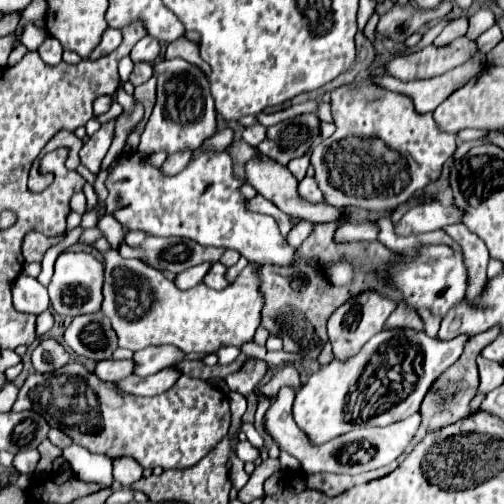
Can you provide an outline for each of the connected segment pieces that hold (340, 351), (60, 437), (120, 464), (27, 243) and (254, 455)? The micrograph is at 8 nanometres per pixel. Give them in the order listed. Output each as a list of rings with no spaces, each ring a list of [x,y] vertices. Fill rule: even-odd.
[[[364,292],[360,294],[358,298],[352,298],[348,300],[346,304],[342,304],[328,320],[328,336],[330,336],[330,342],[332,342],[332,348],[334,348],[334,356],[338,360],[348,360],[350,356],[356,356],[360,352],[360,348],[374,336],[378,334],[388,316],[396,310],[396,302],[388,300],[388,298],[382,298],[380,294],[376,292]]]
[[[52,428],[52,430],[50,430],[50,434],[48,434],[48,440],[50,440],[54,446],[62,448],[62,450],[64,450],[64,448],[68,448],[68,446],[72,444],[72,440],[70,440],[70,438],[68,438],[64,432],[60,432],[58,428]]]
[[[114,458],[114,480],[122,486],[130,486],[132,482],[142,478],[142,466],[130,458]]]
[[[30,232],[26,234],[24,238],[24,244],[22,244],[22,252],[24,252],[24,260],[26,262],[40,262],[42,256],[46,254],[46,250],[58,242],[62,242],[66,238],[66,234],[60,234],[56,238],[48,238],[40,232]]]
[[[244,440],[244,442],[238,444],[238,458],[244,460],[244,462],[258,462],[258,458],[260,458],[260,450],[254,448],[248,440]]]

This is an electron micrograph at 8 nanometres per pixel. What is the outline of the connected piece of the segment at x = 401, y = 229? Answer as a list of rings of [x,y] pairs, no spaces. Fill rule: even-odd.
[[[430,200],[408,210],[404,218],[394,226],[394,232],[398,236],[422,234],[422,232],[438,230],[448,224],[460,222],[460,218],[462,218],[462,212],[456,206],[442,206],[438,200]]]

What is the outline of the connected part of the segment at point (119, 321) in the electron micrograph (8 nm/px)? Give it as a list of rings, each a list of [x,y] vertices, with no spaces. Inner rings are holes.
[[[118,250],[104,252],[104,258],[106,278],[100,310],[110,318],[120,348],[136,352],[152,344],[172,344],[184,352],[216,354],[224,346],[242,348],[254,342],[264,304],[254,264],[246,266],[242,274],[222,290],[210,290],[204,284],[180,290],[172,280],[164,278],[162,272],[156,272],[140,260],[124,260]]]

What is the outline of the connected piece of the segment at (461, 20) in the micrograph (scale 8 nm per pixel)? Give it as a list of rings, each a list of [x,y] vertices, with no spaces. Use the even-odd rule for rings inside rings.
[[[460,14],[440,32],[440,36],[434,40],[434,46],[448,46],[454,38],[464,36],[466,30],[468,30],[468,16]]]

